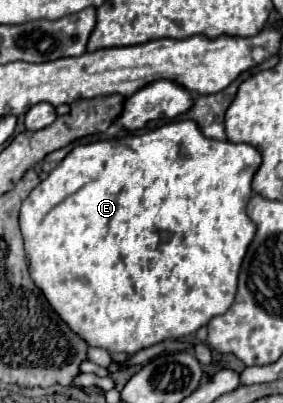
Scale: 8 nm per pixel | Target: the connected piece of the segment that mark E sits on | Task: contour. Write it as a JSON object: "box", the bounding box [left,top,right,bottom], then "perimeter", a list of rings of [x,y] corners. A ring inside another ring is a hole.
{"box":[20,119,262,355],"perimeter":[[[188,119],[168,123],[160,129],[146,131],[142,135],[126,135],[122,139],[76,145],[22,203],[20,229],[24,237],[24,249],[28,255],[30,277],[36,283],[36,287],[44,293],[52,309],[60,315],[60,319],[74,333],[78,333],[90,347],[102,347],[110,353],[134,355],[164,339],[178,339],[190,335],[198,327],[206,325],[212,317],[224,315],[234,301],[238,271],[246,255],[246,249],[256,233],[256,225],[246,215],[246,205],[252,195],[252,179],[260,165],[262,157],[252,145],[208,139],[202,135],[202,129]]]}

